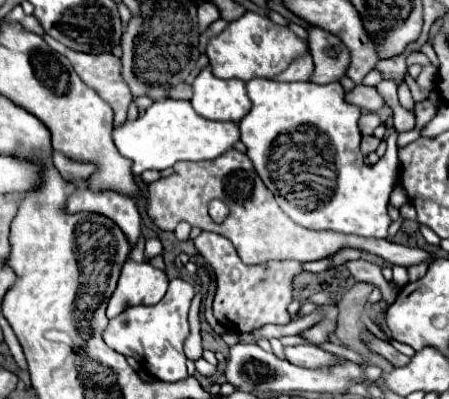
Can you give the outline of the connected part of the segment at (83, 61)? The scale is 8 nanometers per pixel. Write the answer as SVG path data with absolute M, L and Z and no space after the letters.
M46 35L46 43L70 59L80 79L86 85L90 85L114 109L114 125L122 125L126 119L128 105L132 101L132 93L122 77L120 59L114 57L112 53L90 55L90 53L72 51L62 43L58 43L56 39L52 39L50 35Z

